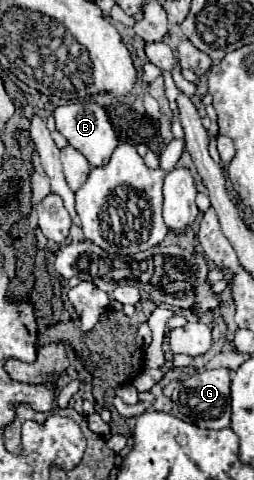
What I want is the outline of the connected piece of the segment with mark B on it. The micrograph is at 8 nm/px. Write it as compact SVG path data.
M88 100L78 102L78 104L58 106L54 110L54 118L56 118L56 130L62 132L62 136L68 140L68 144L72 148L78 148L78 152L82 152L82 156L86 156L86 160L92 168L108 164L114 148L118 146L118 140L116 140L114 128L102 106L96 106L94 102L88 102Z

